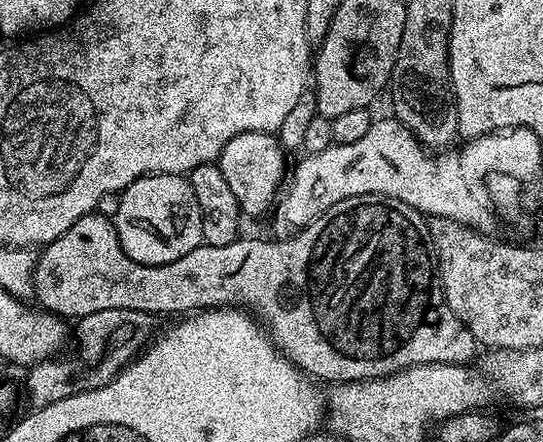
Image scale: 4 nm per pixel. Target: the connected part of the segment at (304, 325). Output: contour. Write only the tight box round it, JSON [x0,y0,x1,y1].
[32,196,478,384]

